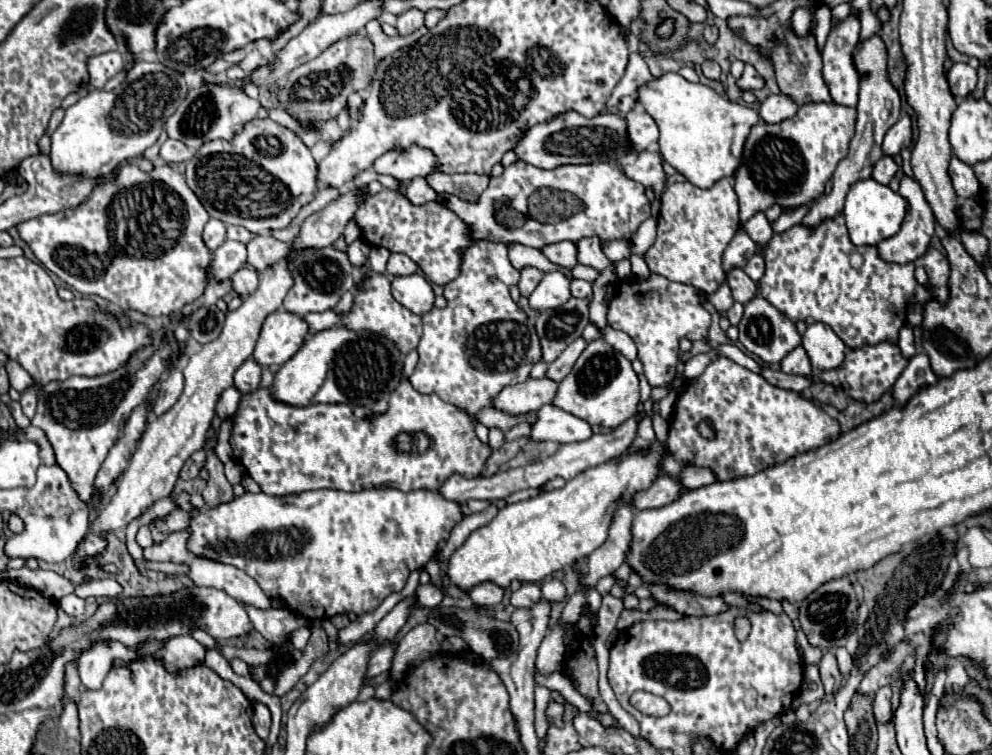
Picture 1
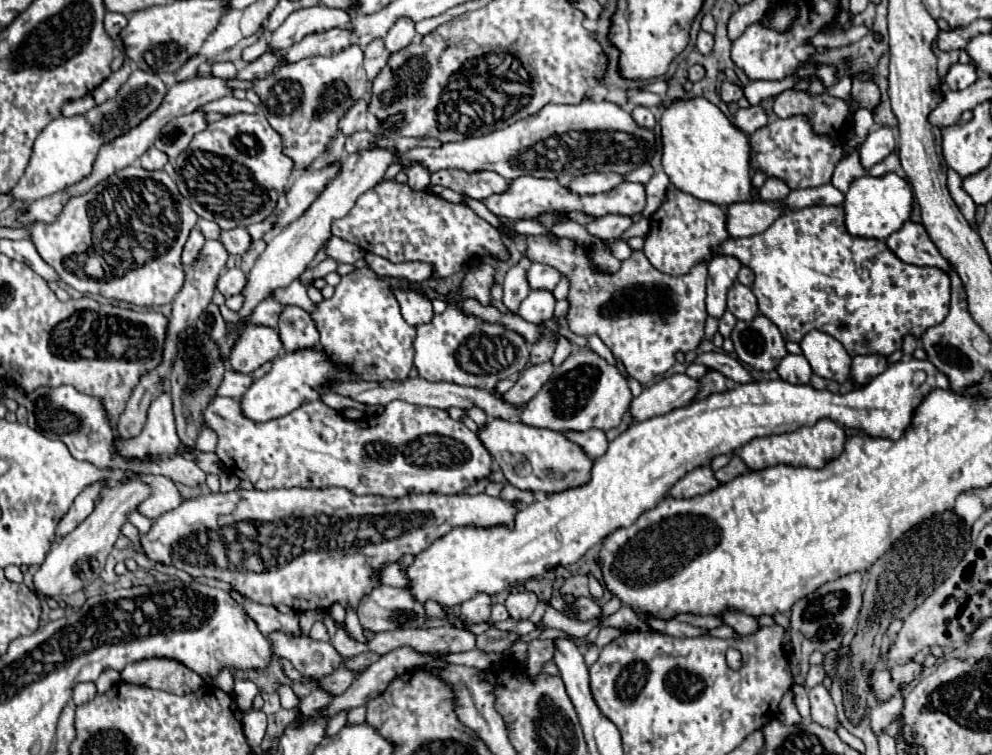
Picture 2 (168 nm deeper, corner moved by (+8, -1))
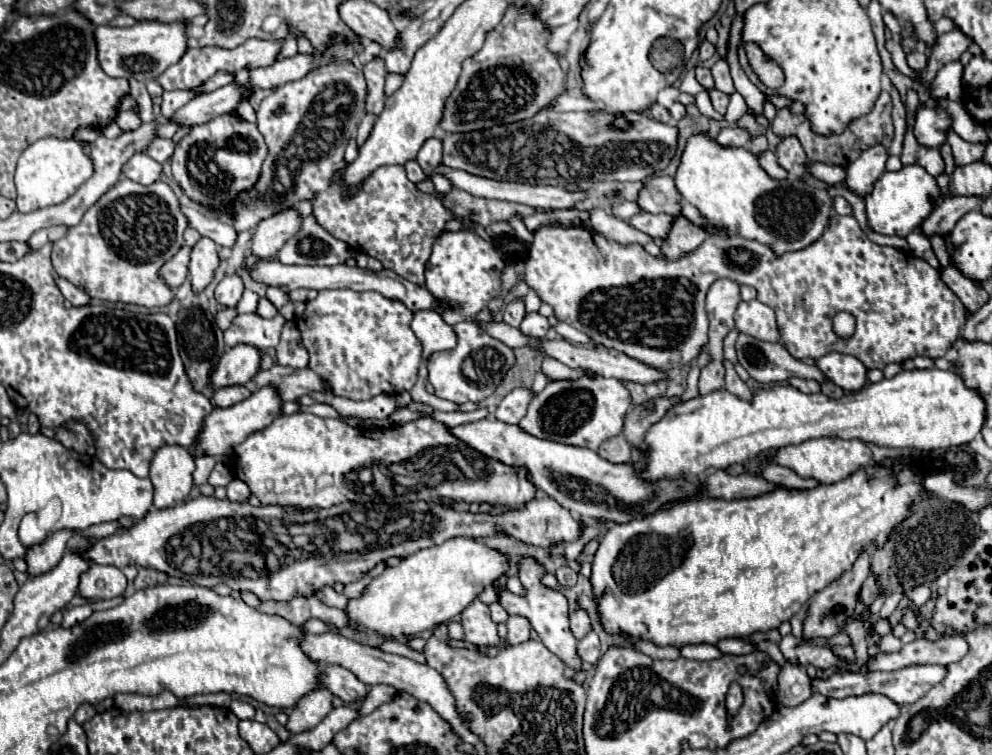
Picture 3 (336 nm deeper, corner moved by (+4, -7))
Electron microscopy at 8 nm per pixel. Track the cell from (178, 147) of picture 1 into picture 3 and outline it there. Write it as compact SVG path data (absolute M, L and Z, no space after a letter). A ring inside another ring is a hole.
M137 152L129 158L129 162L121 170L121 178L129 178L139 184L153 184L161 176L161 164L149 160L143 152Z

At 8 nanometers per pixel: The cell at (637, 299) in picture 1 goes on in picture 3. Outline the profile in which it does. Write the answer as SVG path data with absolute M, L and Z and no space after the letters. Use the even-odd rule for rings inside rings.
M839 214L833 216L825 236L821 236L817 244L811 244L801 252L787 252L781 258L773 256L773 252L763 244L741 236L707 236L701 246L679 260L655 258L645 252L641 244L611 242L585 226L551 224L541 226L535 232L529 258L525 262L525 282L541 302L553 308L559 322L587 334L593 344L619 350L635 360L645 360L645 364L657 364L657 368L669 370L695 360L707 344L709 322L705 316L705 294L719 278L729 278L739 286L749 284L757 290L757 300L771 306L777 314L787 352L799 360L817 360L829 352L839 352L859 358L869 370L883 370L891 362L903 364L915 356L941 358L959 338L961 328L967 322L965 306L953 292L949 292L935 268L903 250L873 244L853 216ZM837 312L849 312L855 316L855 332L849 338L839 338L833 332L833 316Z

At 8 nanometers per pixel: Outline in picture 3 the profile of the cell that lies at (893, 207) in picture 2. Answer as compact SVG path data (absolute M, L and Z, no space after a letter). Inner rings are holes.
M909 164L897 172L885 172L875 182L873 192L865 196L867 222L879 234L907 238L909 232L919 228L921 222L933 212L935 202L939 198L941 198L941 190L937 186L937 180L931 174L927 174L927 170L921 168L919 164Z

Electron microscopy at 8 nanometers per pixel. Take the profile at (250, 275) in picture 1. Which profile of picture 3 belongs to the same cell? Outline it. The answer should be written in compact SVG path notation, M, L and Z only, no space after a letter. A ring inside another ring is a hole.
M237 274L225 276L215 288L215 300L221 306L235 306L243 294L243 280Z

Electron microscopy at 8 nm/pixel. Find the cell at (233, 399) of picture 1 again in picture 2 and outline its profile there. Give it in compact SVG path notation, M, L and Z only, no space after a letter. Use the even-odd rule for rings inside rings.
M203 428L197 438L197 450L201 452L213 452L217 446L217 434L213 428Z

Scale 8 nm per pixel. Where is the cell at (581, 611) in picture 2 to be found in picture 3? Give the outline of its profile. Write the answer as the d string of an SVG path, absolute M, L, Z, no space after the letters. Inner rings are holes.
M577 610L569 618L571 618L571 632L573 632L573 636L577 640L581 640L585 634L589 634L591 624L589 624L589 618L587 618L587 614L583 610Z

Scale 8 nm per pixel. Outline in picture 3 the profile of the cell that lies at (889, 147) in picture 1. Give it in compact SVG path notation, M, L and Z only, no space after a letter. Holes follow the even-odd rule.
M879 144L861 152L861 156L845 172L845 186L861 198L867 196L873 190L875 180L885 172L887 156L887 150Z

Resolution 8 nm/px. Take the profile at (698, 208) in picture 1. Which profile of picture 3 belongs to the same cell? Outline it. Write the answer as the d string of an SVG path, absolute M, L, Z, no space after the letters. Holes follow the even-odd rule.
M679 216L673 220L673 228L661 246L661 256L669 256L671 260L685 256L685 252L693 252L693 248L697 248L705 238L707 232L701 226L695 226L685 216Z

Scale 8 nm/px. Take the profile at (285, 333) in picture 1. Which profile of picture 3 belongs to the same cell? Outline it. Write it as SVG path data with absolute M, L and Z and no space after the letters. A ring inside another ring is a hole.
M245 344L233 346L225 350L223 356L219 358L215 370L211 372L209 384L213 388L247 384L257 374L259 362L261 362L261 350L249 348Z

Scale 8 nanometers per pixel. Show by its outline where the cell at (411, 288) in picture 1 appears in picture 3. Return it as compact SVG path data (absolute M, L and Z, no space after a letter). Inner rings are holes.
M425 310L425 312L415 312L413 318L413 332L423 344L423 358L421 358L421 386L425 388L427 384L427 362L433 352L449 350L457 344L457 336L449 324L443 322L439 312L435 310Z

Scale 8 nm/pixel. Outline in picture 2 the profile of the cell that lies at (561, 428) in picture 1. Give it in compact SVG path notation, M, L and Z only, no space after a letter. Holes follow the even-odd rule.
M563 430L561 432L567 440L571 440L573 444L581 446L585 454L589 454L591 458L597 458L601 454L605 454L607 450L607 438L601 430L585 430L585 432L575 432L575 430Z

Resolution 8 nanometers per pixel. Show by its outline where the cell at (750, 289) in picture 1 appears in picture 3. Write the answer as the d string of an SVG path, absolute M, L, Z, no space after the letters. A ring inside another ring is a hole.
M759 300L739 304L735 312L735 326L739 332L751 338L783 344L775 312L767 304L761 304Z

